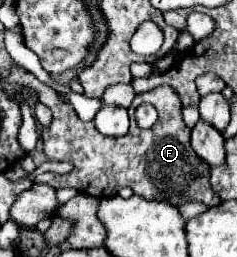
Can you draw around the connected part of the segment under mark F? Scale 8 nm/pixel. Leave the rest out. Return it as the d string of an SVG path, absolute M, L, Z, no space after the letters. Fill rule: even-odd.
M40 83L36 91L40 93L40 101L50 107L54 117L50 129L42 131L44 153L54 161L72 163L74 169L62 177L50 173L38 175L34 183L48 183L50 187L74 187L80 193L88 193L92 197L112 197L118 189L130 187L144 199L164 201L174 207L180 207L188 201L202 201L210 207L220 203L220 197L208 183L208 163L202 161L190 147L190 129L182 121L182 103L172 87L164 85L136 95L130 105L130 131L118 139L98 133L92 121L84 123L76 115L76 111L66 101L62 101L48 85ZM142 103L150 103L158 109L158 121L150 129L140 129L136 125L134 111Z

